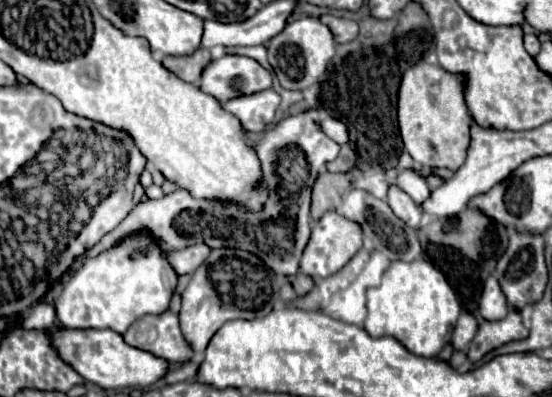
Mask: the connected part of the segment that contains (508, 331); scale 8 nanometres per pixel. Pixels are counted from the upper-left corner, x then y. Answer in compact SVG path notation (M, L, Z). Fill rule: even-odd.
M510 311L502 321L482 321L476 337L468 345L468 357L470 361L480 361L486 353L494 351L496 347L516 341L516 339L526 339L528 329L522 323L522 315L518 311Z

